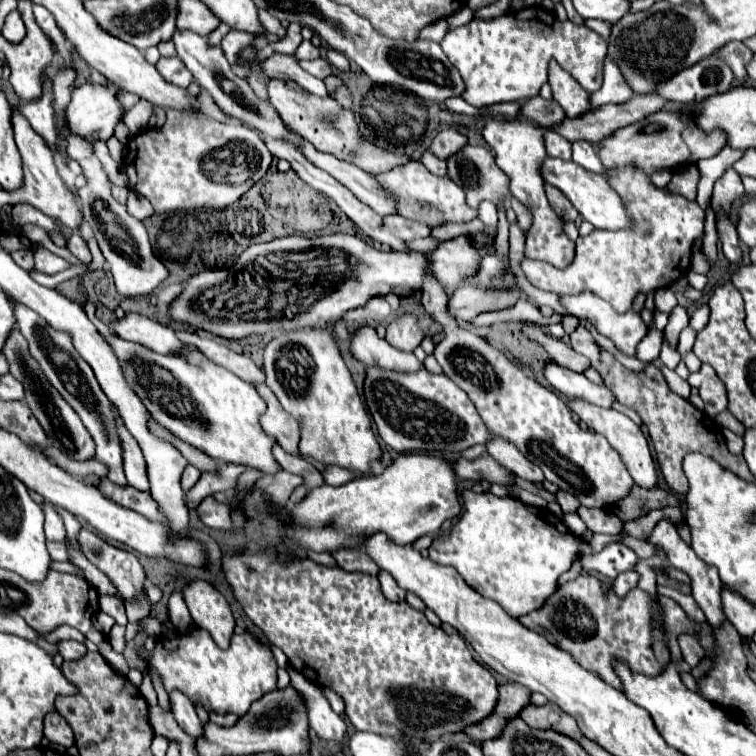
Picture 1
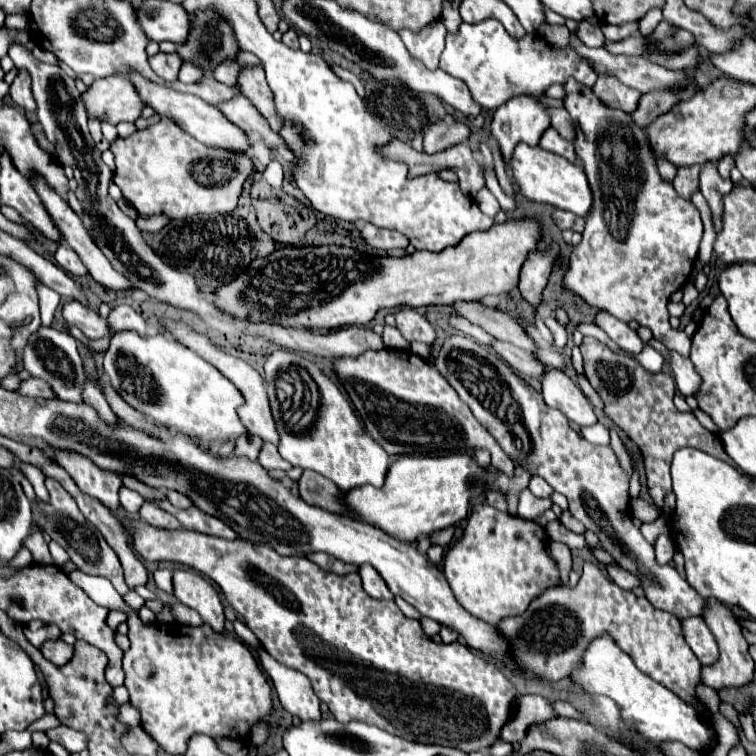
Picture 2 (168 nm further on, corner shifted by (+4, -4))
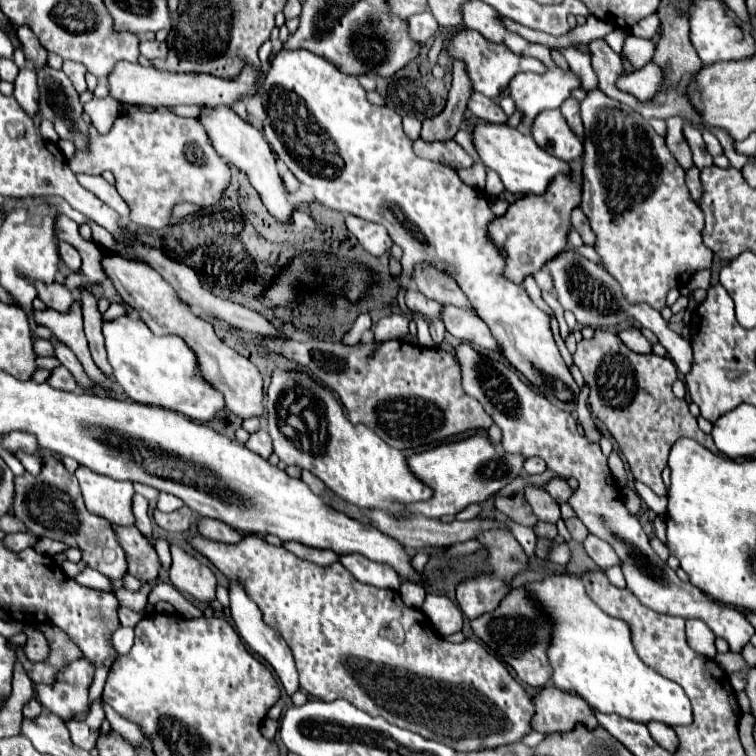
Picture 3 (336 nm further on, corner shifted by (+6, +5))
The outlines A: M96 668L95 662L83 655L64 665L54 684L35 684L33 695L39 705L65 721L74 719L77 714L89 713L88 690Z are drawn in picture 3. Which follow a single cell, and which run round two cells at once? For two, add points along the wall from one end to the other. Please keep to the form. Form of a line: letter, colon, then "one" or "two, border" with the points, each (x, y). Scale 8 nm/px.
A: one

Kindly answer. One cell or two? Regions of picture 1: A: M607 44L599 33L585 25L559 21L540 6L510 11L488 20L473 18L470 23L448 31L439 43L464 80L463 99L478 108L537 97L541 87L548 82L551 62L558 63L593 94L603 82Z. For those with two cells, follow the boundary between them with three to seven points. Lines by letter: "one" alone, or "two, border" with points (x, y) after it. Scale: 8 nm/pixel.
A: one

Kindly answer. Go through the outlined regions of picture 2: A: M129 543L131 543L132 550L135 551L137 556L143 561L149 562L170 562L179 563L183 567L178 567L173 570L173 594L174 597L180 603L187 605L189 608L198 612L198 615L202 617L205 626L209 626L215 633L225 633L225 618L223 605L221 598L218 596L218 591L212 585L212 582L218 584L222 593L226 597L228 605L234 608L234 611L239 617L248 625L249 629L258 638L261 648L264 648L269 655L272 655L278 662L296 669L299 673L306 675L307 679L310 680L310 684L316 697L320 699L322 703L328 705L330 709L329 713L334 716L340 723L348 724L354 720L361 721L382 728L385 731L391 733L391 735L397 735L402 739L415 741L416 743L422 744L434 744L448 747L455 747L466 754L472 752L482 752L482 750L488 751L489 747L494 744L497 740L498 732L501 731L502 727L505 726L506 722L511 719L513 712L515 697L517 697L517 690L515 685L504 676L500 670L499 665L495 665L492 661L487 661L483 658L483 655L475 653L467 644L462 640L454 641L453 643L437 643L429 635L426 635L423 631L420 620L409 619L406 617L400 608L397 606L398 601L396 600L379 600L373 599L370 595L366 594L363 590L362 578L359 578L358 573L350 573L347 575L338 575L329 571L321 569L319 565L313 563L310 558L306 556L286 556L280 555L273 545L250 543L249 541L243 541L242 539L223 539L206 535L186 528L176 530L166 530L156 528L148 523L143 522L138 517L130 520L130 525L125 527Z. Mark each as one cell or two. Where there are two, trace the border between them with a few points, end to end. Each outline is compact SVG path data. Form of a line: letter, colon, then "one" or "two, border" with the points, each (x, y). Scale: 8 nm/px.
A: two, border (183, 567), (196, 570), (211, 582)

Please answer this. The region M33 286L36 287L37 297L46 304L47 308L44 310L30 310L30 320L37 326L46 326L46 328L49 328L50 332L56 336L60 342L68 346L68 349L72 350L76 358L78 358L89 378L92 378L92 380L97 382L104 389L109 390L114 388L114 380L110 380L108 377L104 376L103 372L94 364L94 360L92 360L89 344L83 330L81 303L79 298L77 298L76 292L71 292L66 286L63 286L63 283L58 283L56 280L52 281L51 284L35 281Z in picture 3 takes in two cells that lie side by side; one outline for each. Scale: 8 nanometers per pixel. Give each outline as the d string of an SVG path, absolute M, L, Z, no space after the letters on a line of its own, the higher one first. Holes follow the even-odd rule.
M35 281L37 297L46 304L47 308L53 308L58 311L66 311L74 299L77 298L76 292L71 292L63 283L52 281L51 284Z
M75 298L73 304L66 311L58 311L53 308L44 310L30 310L30 320L37 326L46 326L60 342L68 346L68 349L76 355L81 366L104 389L115 387L114 380L104 376L92 360L89 344L83 330L83 313L79 298Z

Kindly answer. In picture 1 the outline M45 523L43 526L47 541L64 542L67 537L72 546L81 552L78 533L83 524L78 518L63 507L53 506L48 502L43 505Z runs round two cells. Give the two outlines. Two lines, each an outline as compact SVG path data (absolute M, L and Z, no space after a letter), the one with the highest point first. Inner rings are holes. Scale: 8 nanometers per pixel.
M48 502L43 505L45 523L43 526L47 541L64 542L67 537L62 517L55 511L55 507Z
M54 506L55 511L62 517L63 523L64 523L64 529L66 529L67 532L67 538L72 543L72 546L77 550L81 552L80 544L78 543L78 533L80 532L81 527L83 524L79 522L78 518L73 515L73 513L70 513L63 507Z

